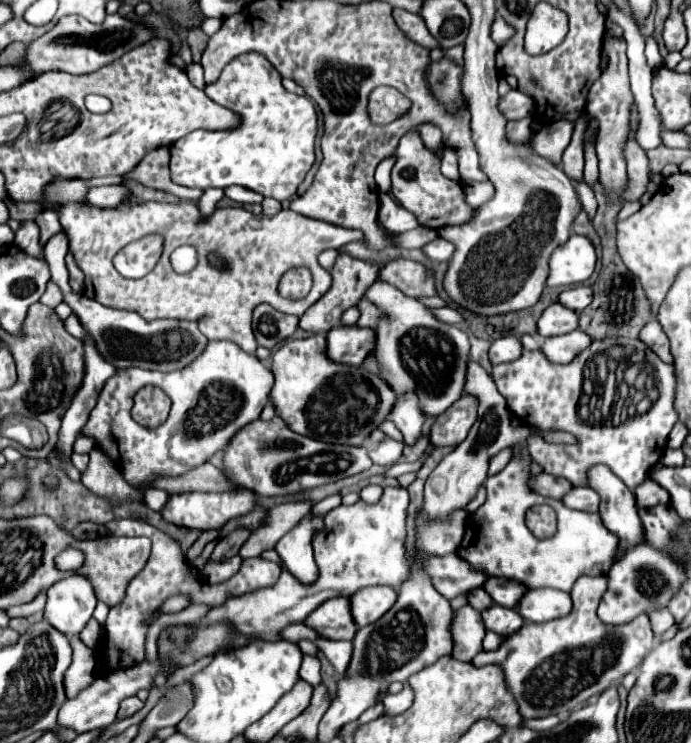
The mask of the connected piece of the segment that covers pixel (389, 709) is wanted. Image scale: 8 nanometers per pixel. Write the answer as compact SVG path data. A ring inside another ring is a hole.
M406 683L404 689L400 693L386 693L382 697L382 705L384 705L384 713L390 713L390 715L398 715L398 713L404 713L406 707L412 705L412 699L414 699L414 691L410 689L410 685Z

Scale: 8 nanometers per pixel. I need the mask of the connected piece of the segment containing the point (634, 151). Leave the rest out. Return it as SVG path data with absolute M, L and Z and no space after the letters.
M634 105L634 113L630 113L630 133L626 145L624 145L624 157L628 167L628 183L624 197L626 201L638 201L648 187L648 157L646 151L636 141L636 129L638 129L638 109Z

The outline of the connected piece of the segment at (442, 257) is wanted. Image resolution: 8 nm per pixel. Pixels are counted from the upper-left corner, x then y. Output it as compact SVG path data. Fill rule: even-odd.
M436 237L434 241L426 243L426 245L422 247L422 251L424 251L424 255L426 255L430 261L438 261L438 263L442 263L442 261L448 261L448 259L452 257L452 253L454 253L454 245L452 245L450 241L446 241L446 239Z

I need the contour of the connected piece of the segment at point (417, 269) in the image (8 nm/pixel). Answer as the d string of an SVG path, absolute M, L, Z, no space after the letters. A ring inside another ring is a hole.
M394 259L390 261L382 273L382 281L398 287L404 295L420 297L420 295L436 295L434 277L424 273L424 265L410 259Z

